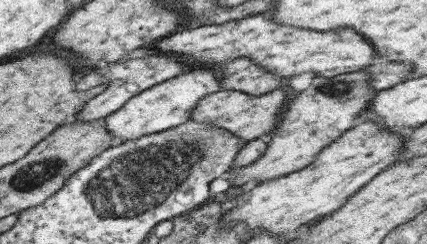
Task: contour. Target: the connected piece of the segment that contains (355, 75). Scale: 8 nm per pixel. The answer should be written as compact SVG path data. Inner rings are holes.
M360 70L331 77L316 76L314 82L296 98L288 100L282 120L270 135L264 156L260 156L252 166L231 168L225 177L231 183L231 193L245 188L248 182L264 182L292 172L304 169L314 162L314 158L328 148L329 144L340 139L348 130L355 128L362 121L362 114L370 108L370 102L378 96L376 89L369 86L371 76Z

